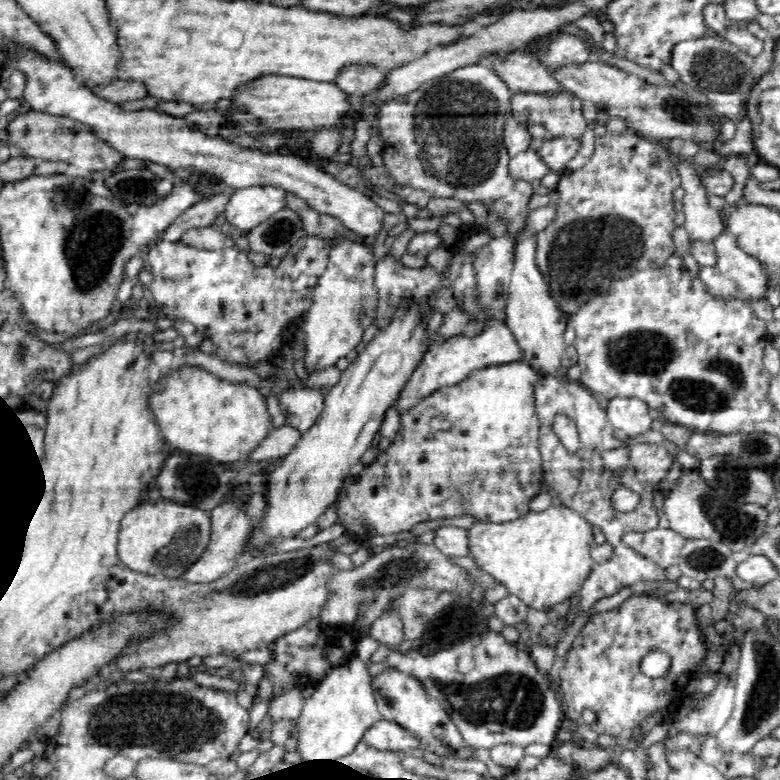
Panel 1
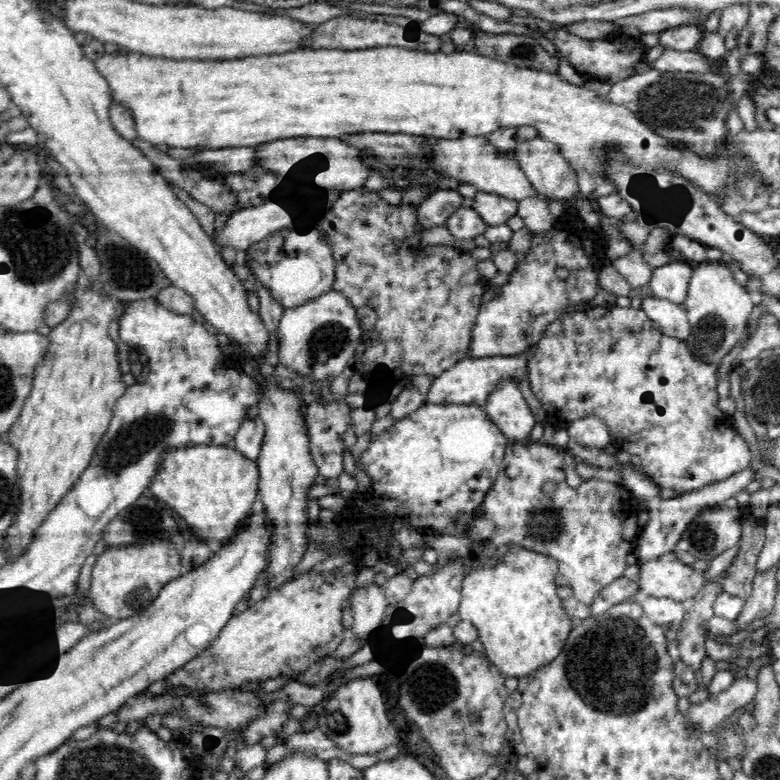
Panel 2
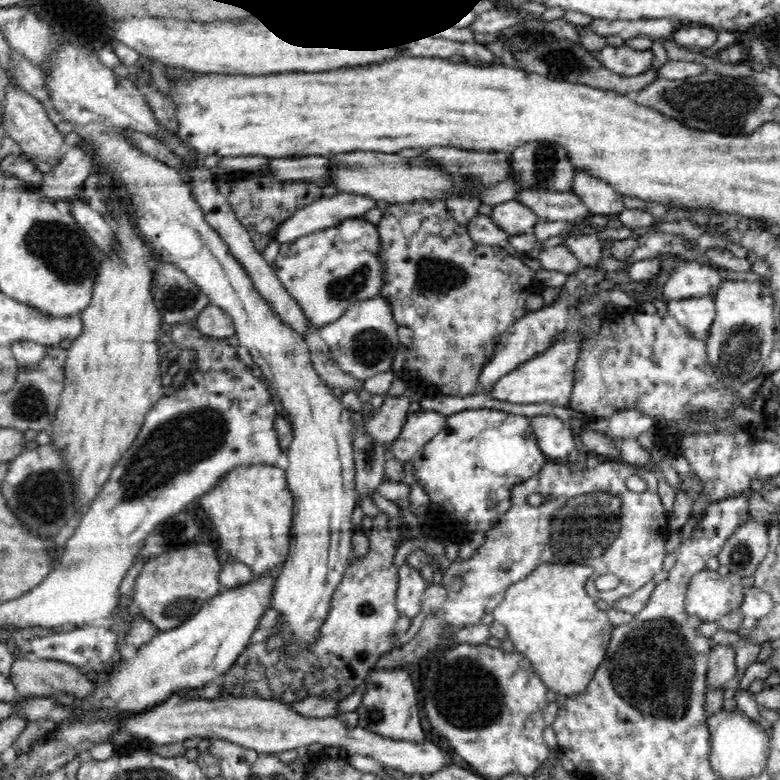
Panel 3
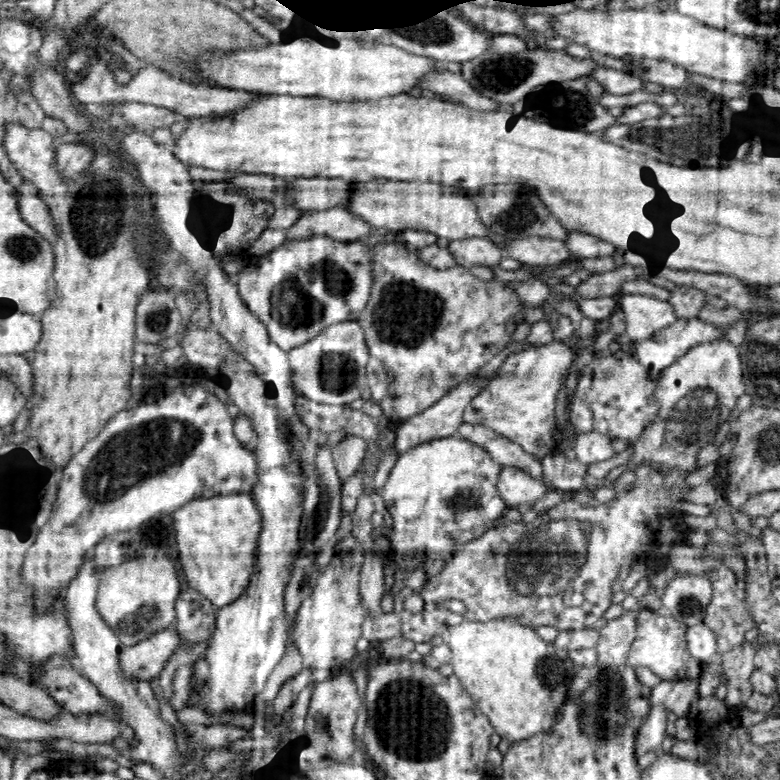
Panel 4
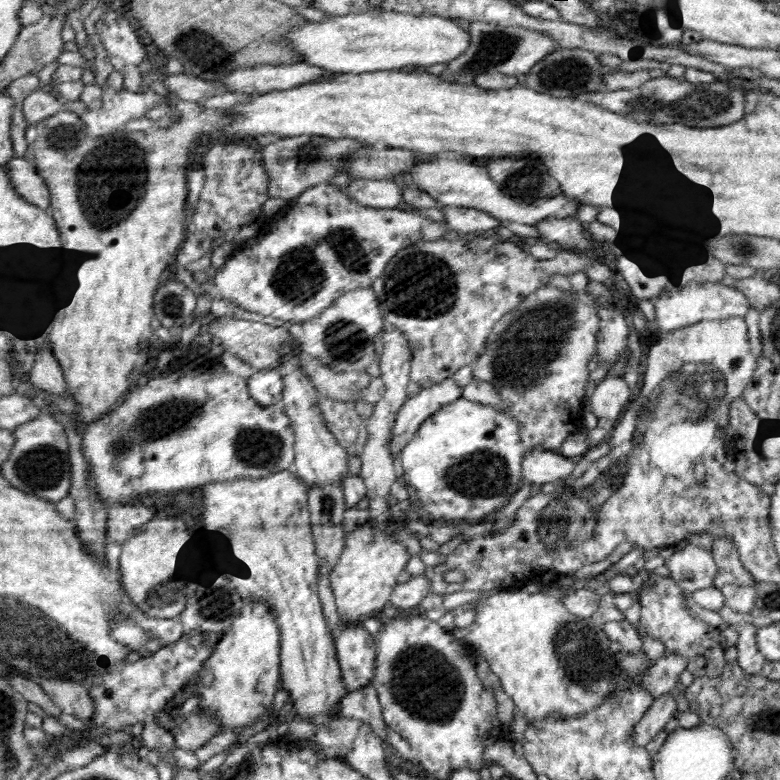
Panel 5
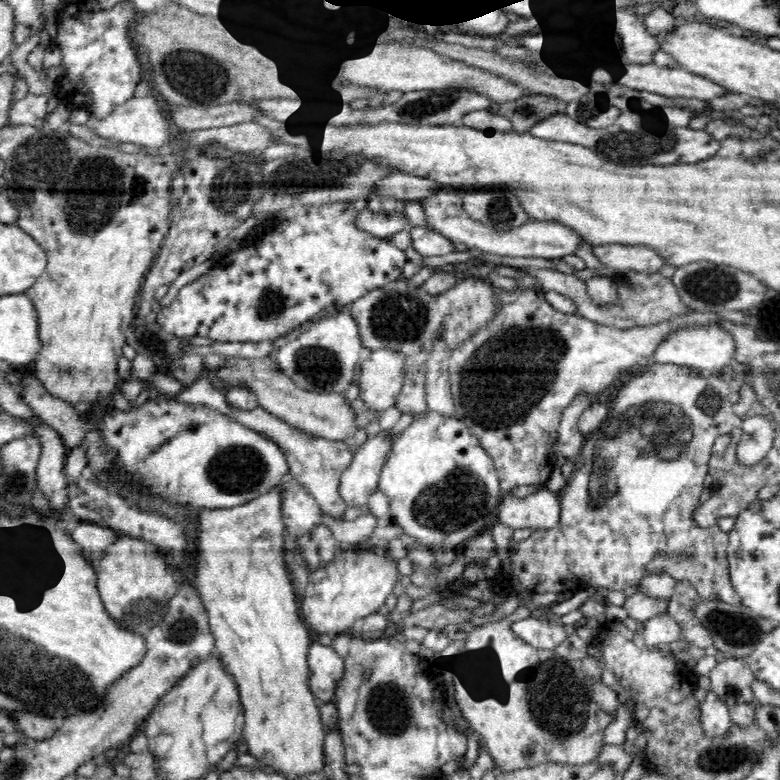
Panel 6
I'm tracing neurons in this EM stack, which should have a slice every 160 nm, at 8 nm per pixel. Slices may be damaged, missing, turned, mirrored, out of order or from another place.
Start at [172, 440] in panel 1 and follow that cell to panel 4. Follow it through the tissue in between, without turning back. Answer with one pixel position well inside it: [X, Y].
[217, 536]

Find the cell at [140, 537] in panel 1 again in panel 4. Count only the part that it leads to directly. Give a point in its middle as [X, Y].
[138, 598]

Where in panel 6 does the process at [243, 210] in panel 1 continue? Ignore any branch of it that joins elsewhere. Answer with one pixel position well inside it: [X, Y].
[382, 226]

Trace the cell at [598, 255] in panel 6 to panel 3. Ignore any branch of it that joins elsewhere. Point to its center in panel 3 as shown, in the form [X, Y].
[601, 199]

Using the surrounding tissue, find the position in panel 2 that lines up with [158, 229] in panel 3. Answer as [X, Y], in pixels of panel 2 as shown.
[126, 217]

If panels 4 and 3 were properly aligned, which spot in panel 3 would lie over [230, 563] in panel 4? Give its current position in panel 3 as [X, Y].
[276, 545]

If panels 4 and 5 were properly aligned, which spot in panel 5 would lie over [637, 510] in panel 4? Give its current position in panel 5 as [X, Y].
[652, 474]

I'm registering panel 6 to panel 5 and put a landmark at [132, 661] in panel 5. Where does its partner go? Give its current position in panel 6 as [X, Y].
[99, 683]

